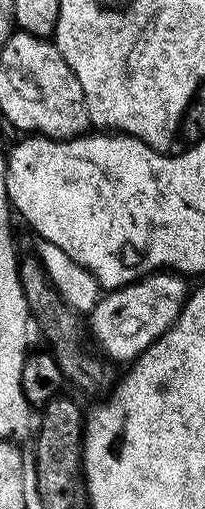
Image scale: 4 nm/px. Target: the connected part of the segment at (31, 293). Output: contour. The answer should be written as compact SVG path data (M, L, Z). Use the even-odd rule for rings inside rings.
M25 256L20 262L20 282L24 284L29 314L34 318L35 324L36 321L40 324L41 331L48 336L48 341L52 344L50 352L56 358L58 367L64 372L65 378L71 384L73 381L80 389L89 389L92 393L101 392L100 394L111 390L114 385L113 366L103 356L84 349L90 345L86 336L85 318L64 302L64 298L46 276L43 264L35 256L32 257Z

